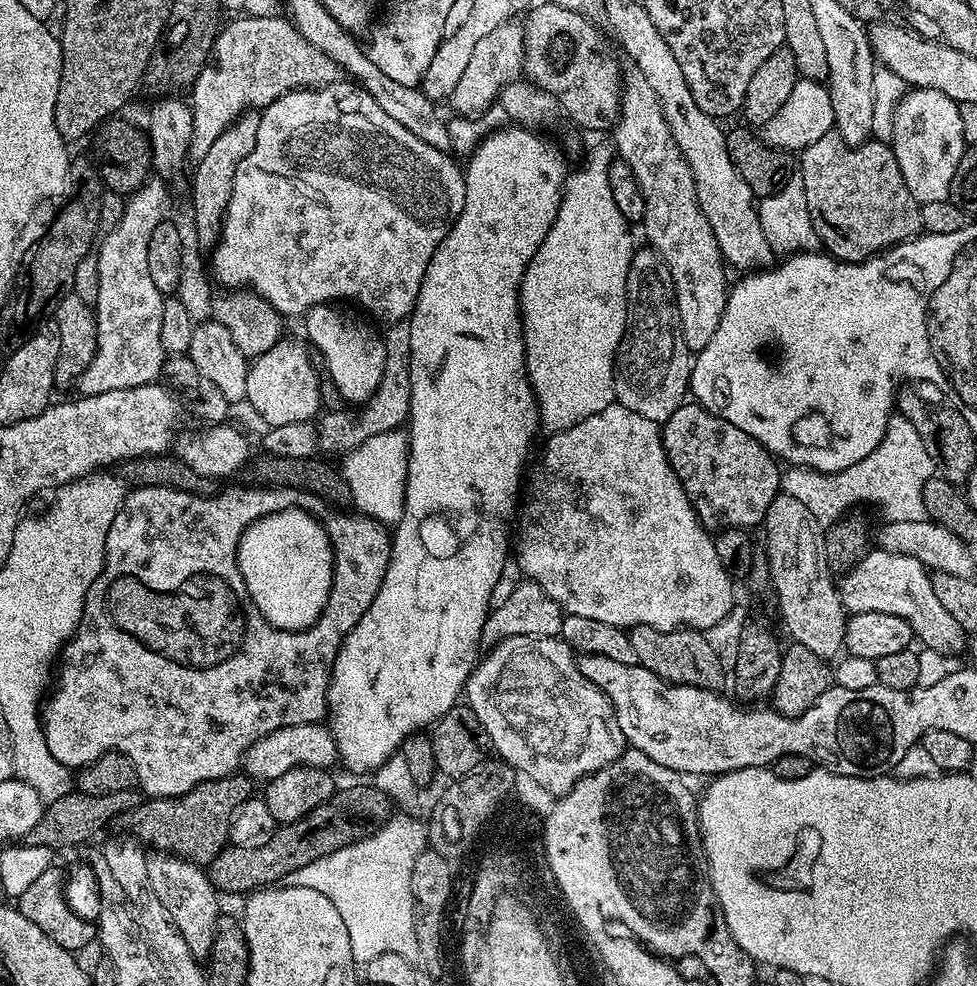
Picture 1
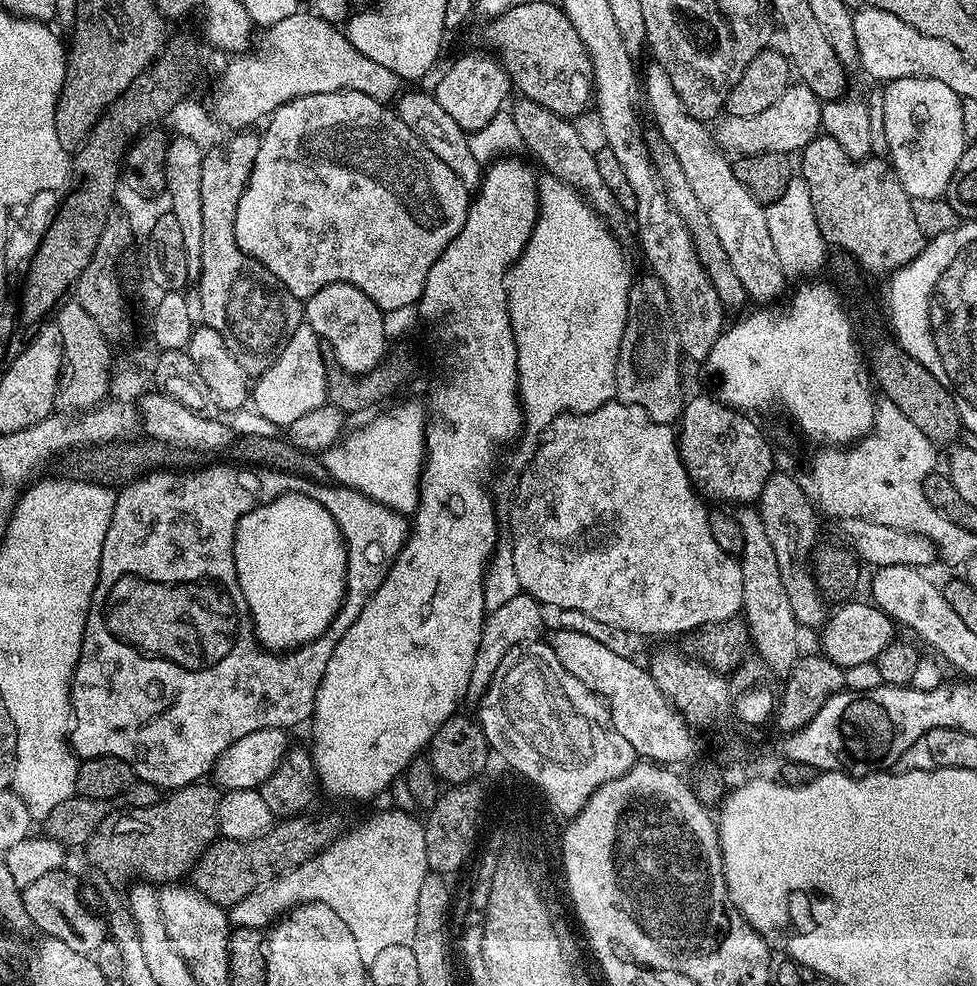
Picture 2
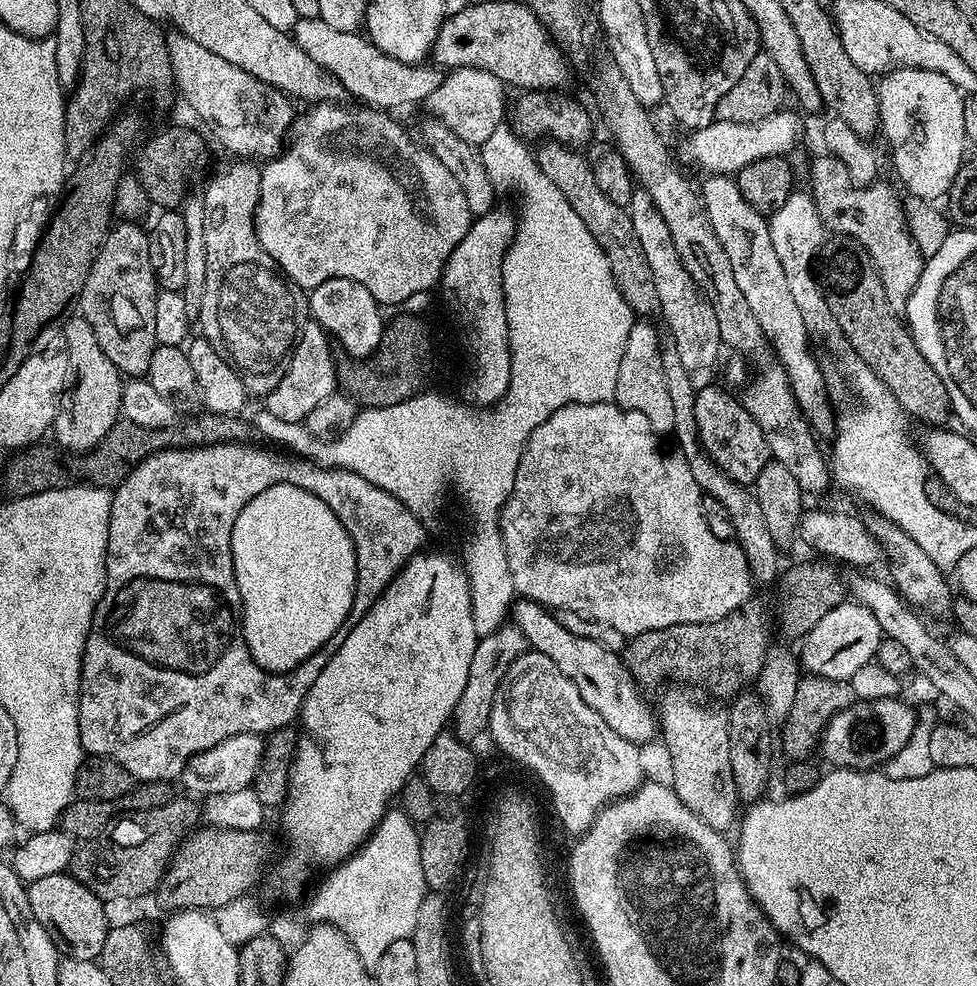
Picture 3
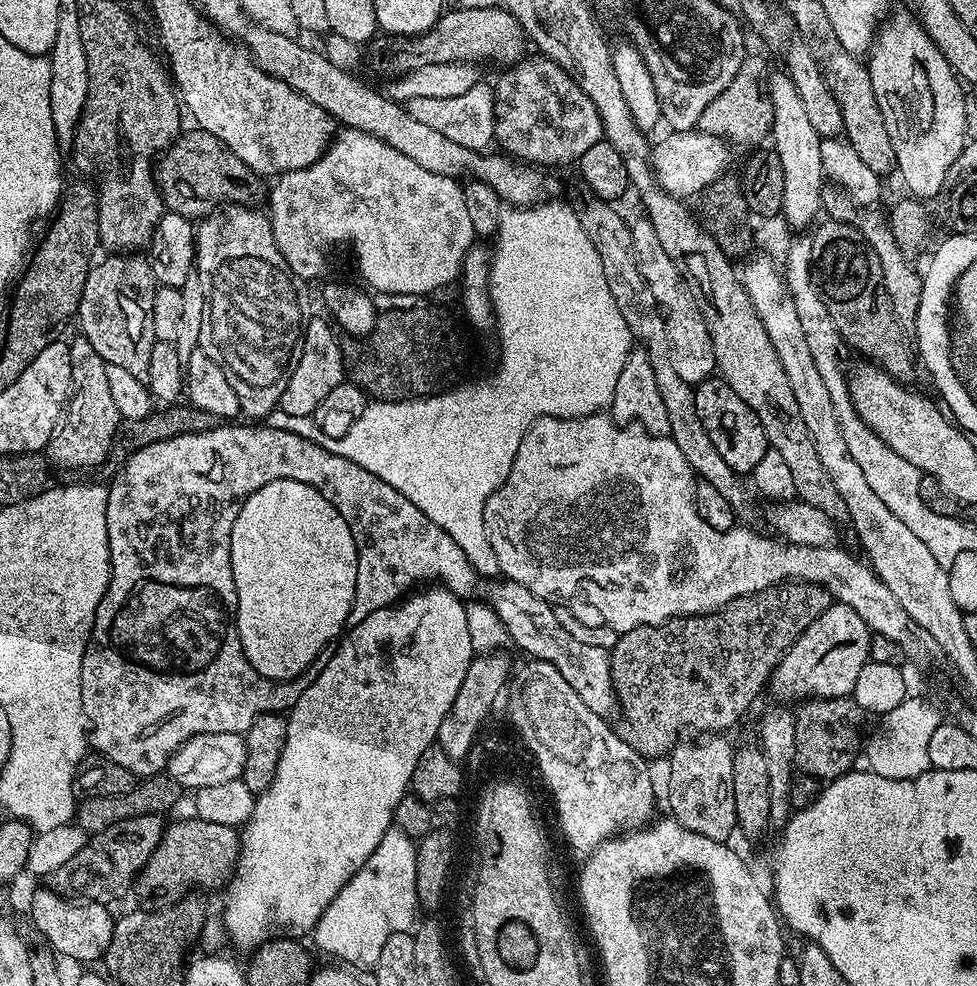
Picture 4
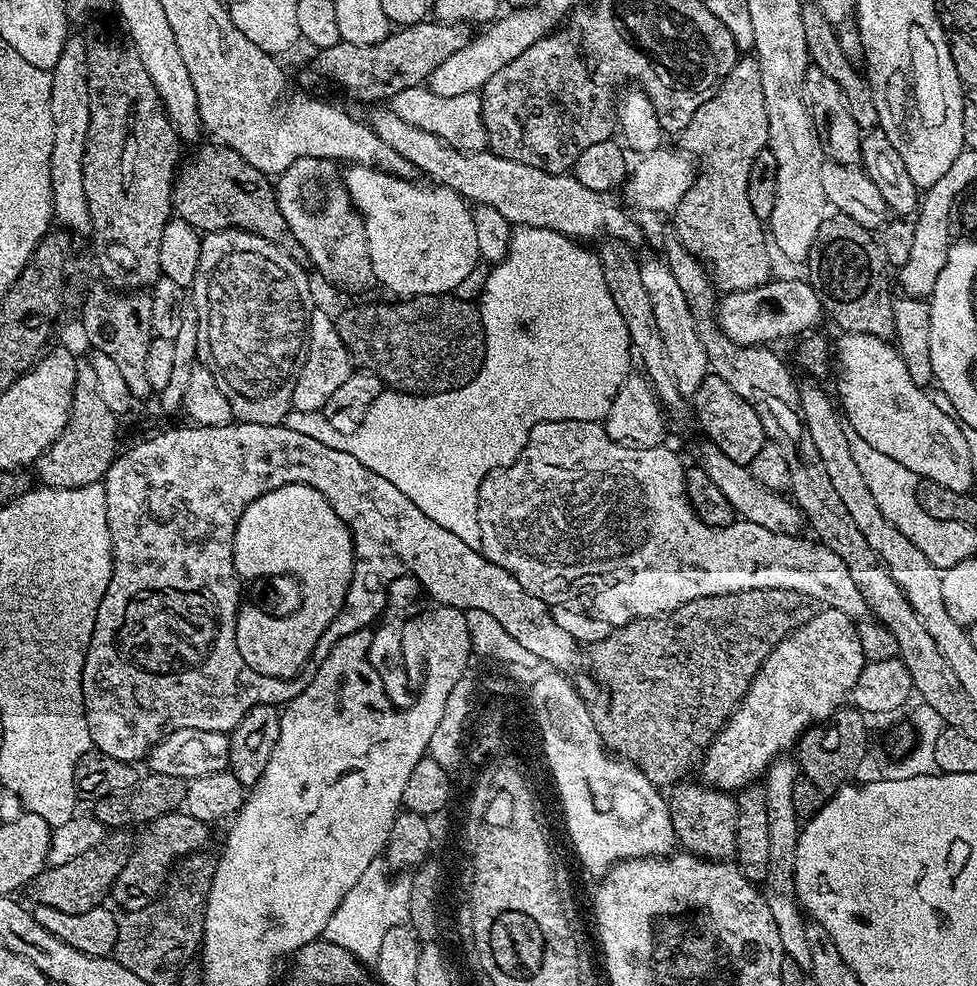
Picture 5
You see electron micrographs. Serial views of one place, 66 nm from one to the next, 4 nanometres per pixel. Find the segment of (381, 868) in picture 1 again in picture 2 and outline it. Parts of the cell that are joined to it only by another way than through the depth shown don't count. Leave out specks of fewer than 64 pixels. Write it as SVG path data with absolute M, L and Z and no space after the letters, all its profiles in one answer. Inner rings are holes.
M389 806L385 812L374 813L365 824L358 825L353 832L345 831L342 838L336 839L319 856L299 864L295 870L285 876L279 876L263 888L246 894L242 902L232 905L231 923L237 928L263 929L263 924L269 923L268 916L274 915L275 912L285 913L299 898L304 902L319 902L330 906L330 910L334 910L334 914L338 914L338 918L342 918L342 922L350 926L350 934L354 934L354 942L358 942L358 948L368 948L368 944L394 946L392 940L407 940L411 944L414 926L418 922L418 890L430 872L426 858L424 826L419 819L416 821L416 818L413 813L404 812L395 806Z

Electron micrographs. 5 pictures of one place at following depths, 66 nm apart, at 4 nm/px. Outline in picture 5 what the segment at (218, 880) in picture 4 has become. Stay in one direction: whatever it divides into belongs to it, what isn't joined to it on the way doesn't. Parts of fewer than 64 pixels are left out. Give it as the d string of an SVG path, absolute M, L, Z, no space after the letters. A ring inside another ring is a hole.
M181 810L162 814L162 818L150 822L141 832L144 833L141 834L140 840L138 836L135 841L126 866L122 866L122 874L118 874L118 878L112 883L111 903L124 912L142 910L142 906L155 900L164 891L174 871L172 863L176 859L177 863L181 858L201 851L208 840L210 828L198 818L191 816L188 811Z

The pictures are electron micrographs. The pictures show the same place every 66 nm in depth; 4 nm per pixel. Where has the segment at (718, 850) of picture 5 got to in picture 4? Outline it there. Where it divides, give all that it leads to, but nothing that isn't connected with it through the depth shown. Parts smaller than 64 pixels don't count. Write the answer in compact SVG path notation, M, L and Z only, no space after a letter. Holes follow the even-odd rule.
M705 734L699 738L689 739L687 742L681 742L672 749L670 759L672 765L668 768L668 808L671 819L676 820L682 826L686 826L686 830L694 830L694 834L702 834L702 838L712 838L714 840L727 841L728 835L733 831L737 831L738 825L736 822L736 811L734 810L734 782L732 781L732 754L734 744L728 741L729 737L724 734Z

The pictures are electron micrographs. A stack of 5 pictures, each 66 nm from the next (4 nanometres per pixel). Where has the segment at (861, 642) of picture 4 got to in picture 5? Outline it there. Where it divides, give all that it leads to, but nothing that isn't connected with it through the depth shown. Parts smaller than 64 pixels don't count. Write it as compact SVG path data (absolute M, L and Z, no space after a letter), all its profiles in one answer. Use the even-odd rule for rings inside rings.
M824 608L817 611L810 622L806 622L785 640L778 642L778 646L774 646L766 662L762 662L758 674L750 682L740 704L733 710L732 717L722 725L720 732L703 753L699 768L701 766L700 772L704 775L702 780L705 785L729 794L755 785L775 760L797 747L800 737L809 728L827 721L828 717L836 713L836 709L851 697L854 682L858 682L858 674L862 674L866 663L862 645L858 642L856 626L857 621L842 614L842 610Z

